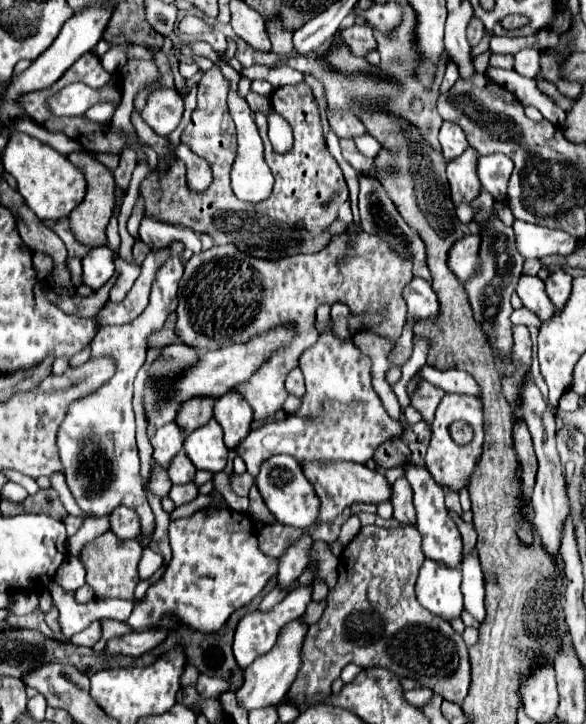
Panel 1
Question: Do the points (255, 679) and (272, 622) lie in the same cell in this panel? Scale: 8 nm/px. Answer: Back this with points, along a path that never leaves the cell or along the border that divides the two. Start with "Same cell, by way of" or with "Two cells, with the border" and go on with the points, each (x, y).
Two cells, with the border (243, 669), (252, 664), (256, 658), (270, 652), (276, 645), (280, 630), (288, 622), (301, 617)

